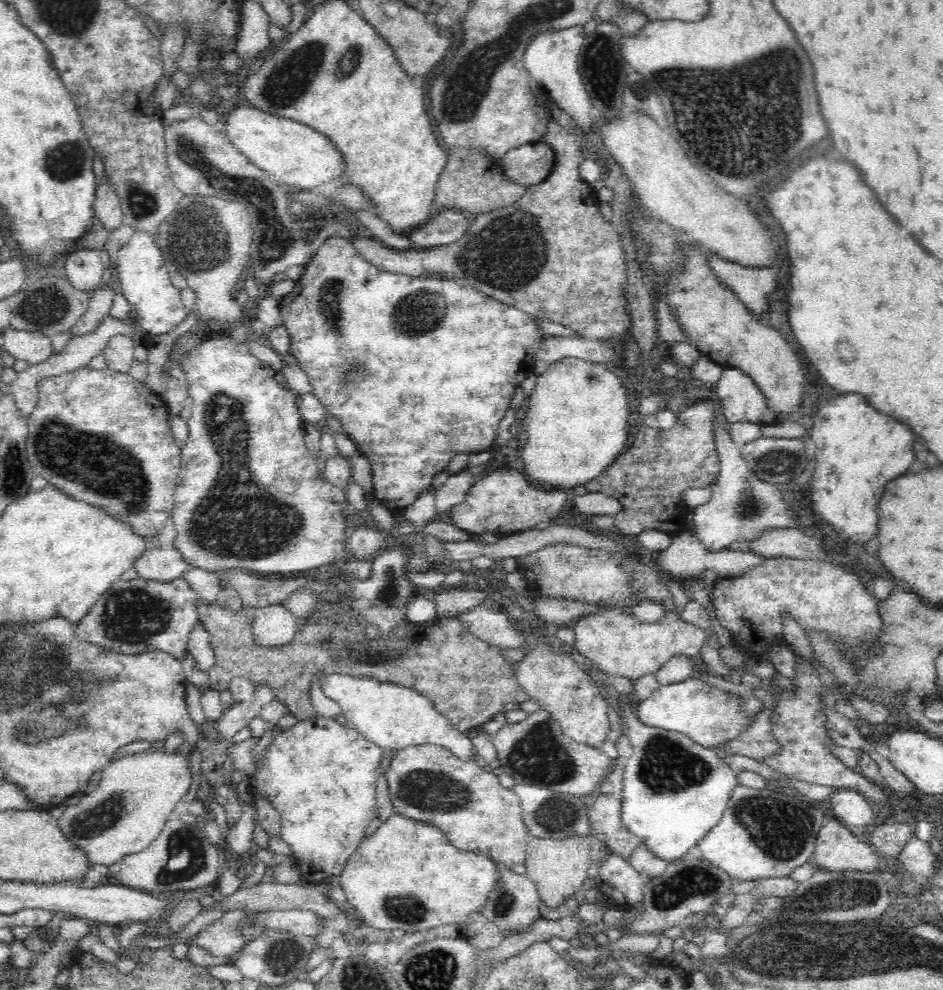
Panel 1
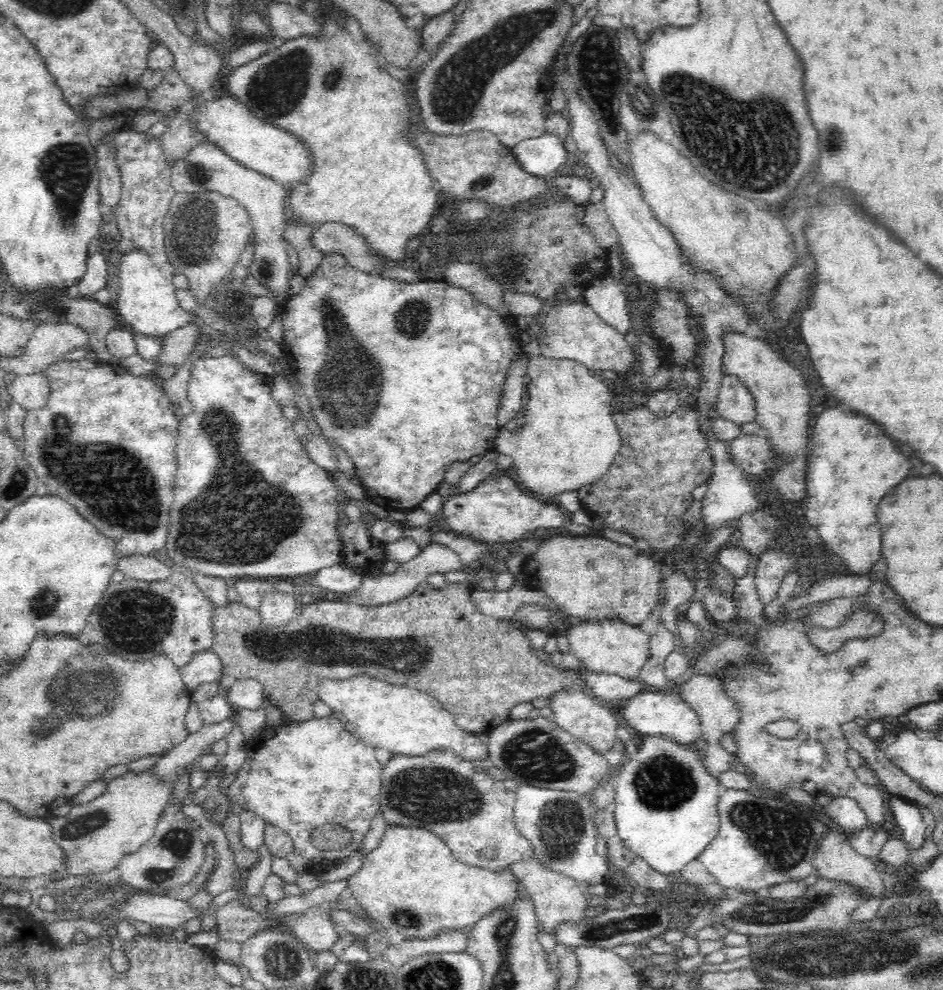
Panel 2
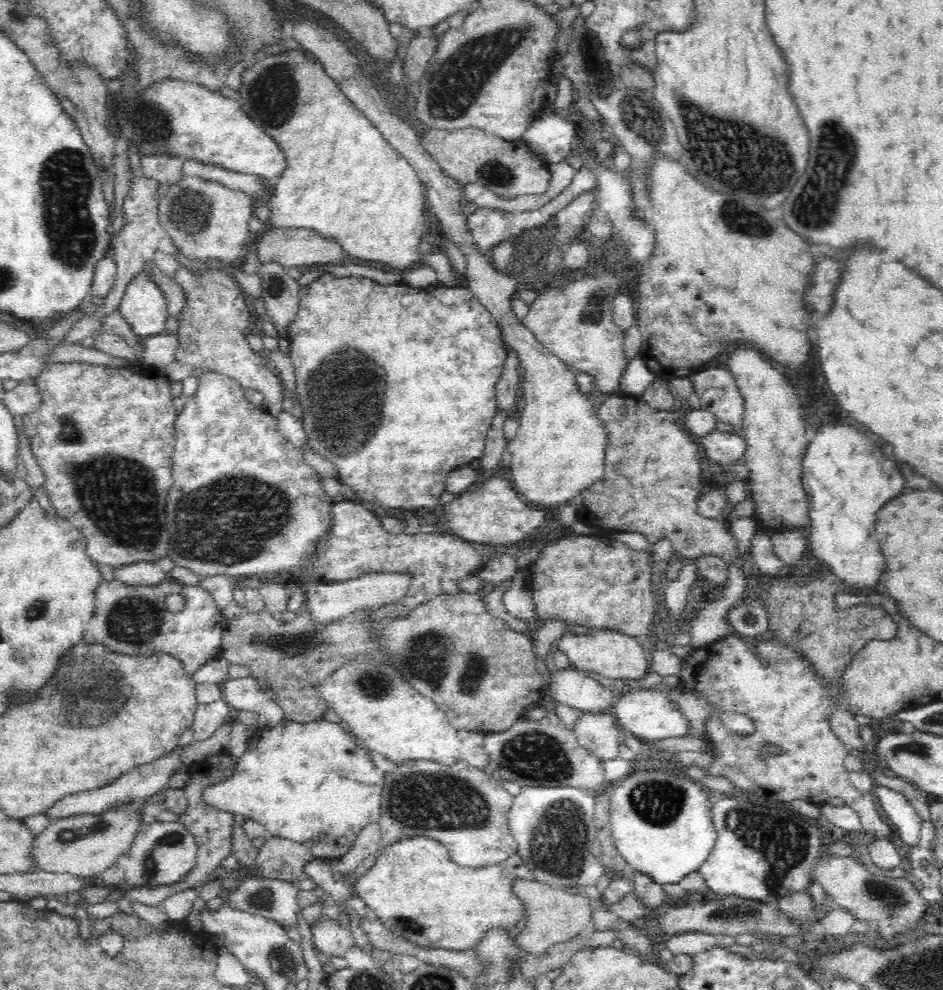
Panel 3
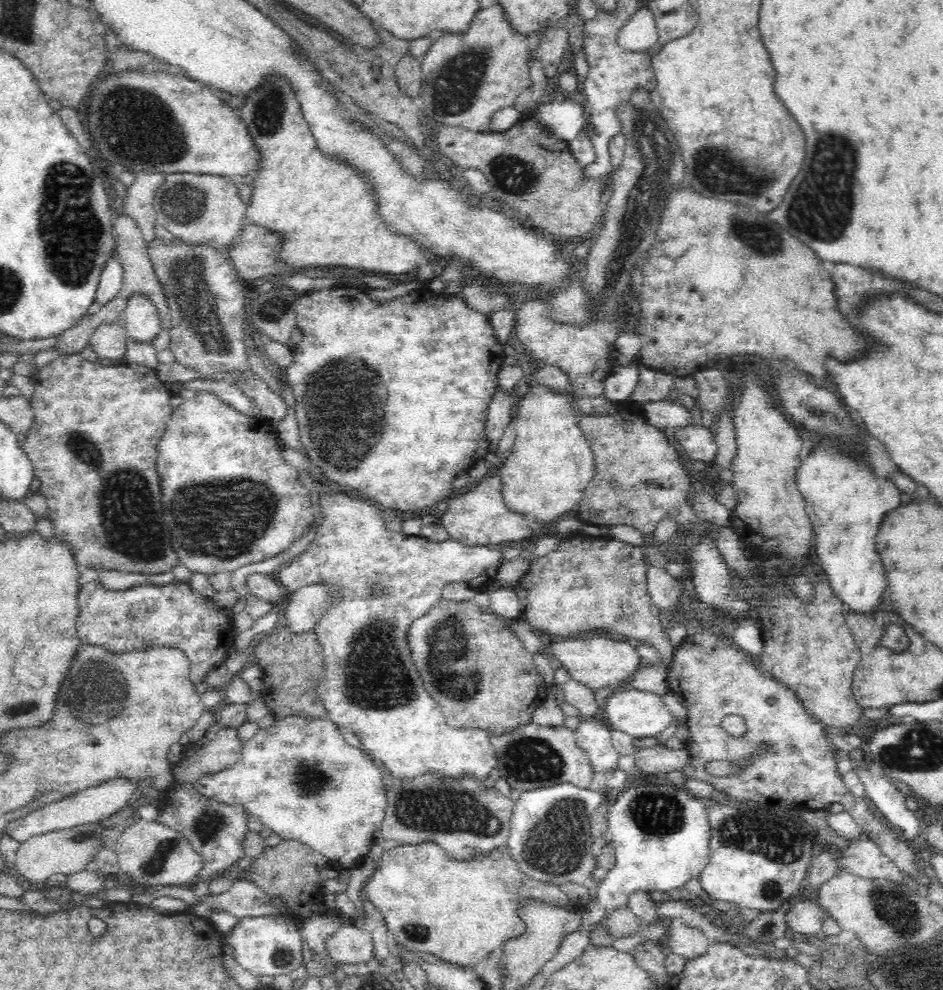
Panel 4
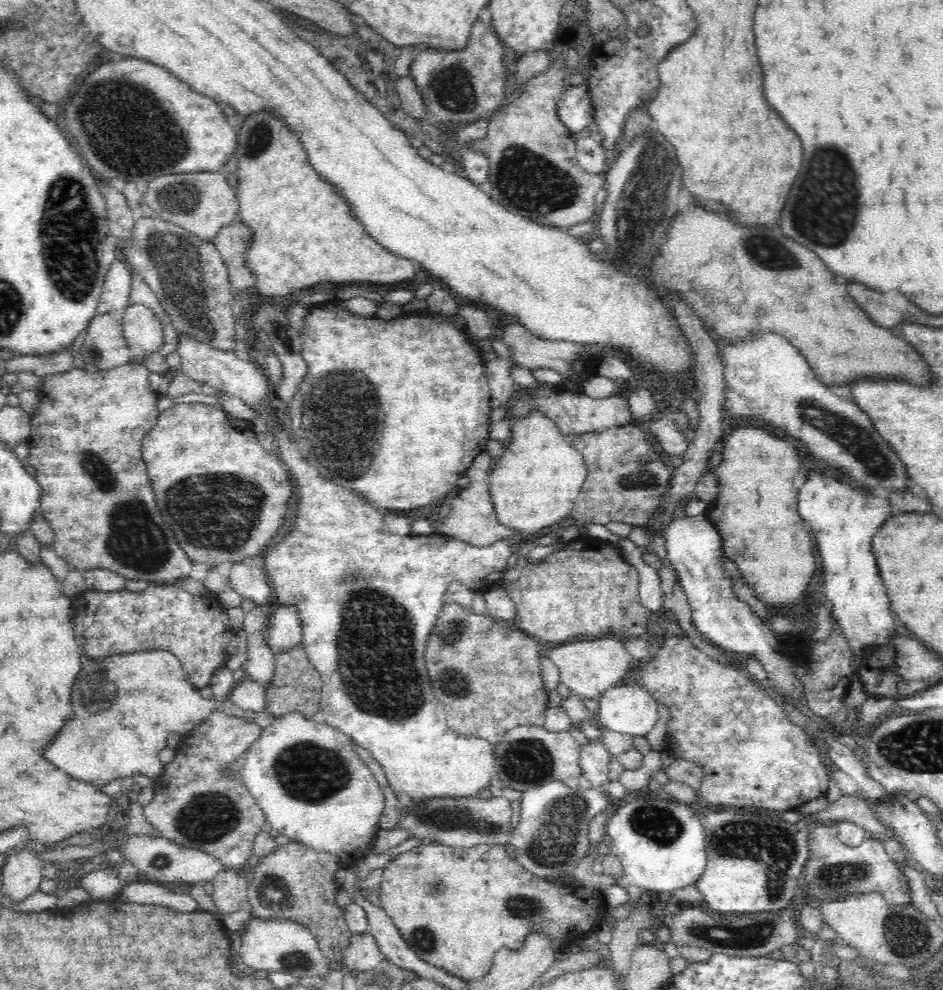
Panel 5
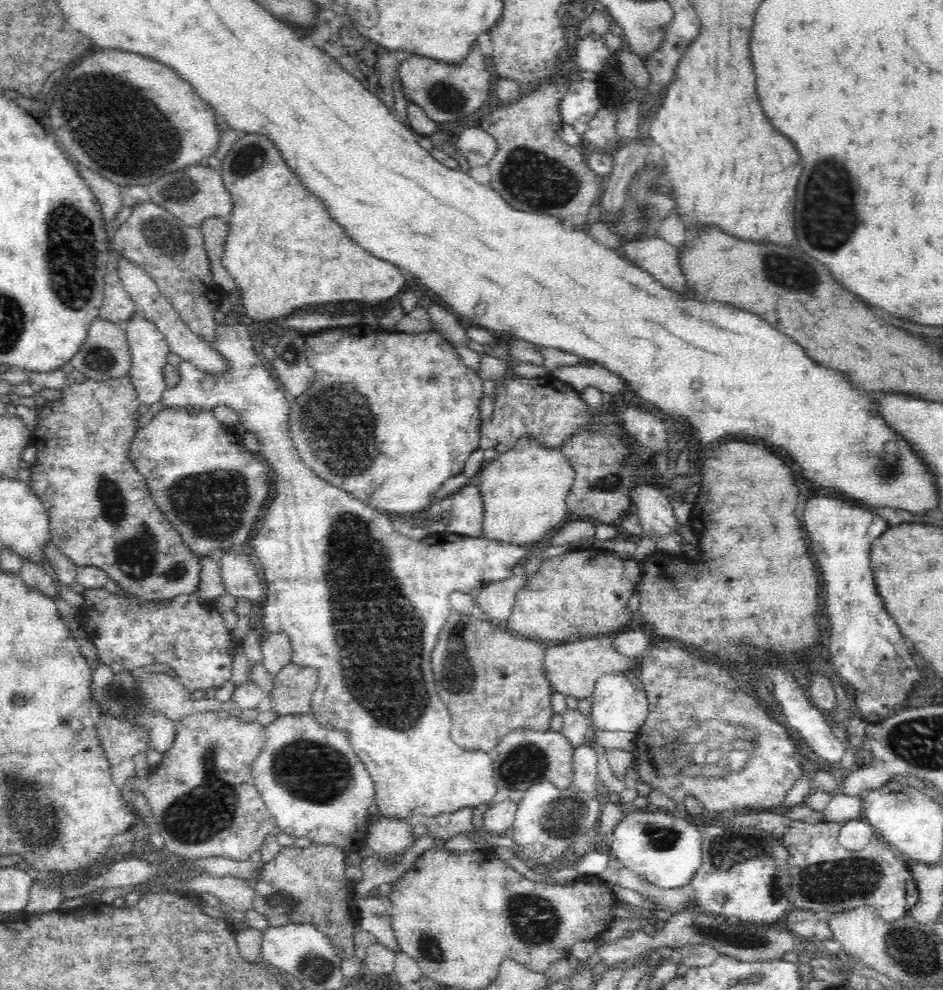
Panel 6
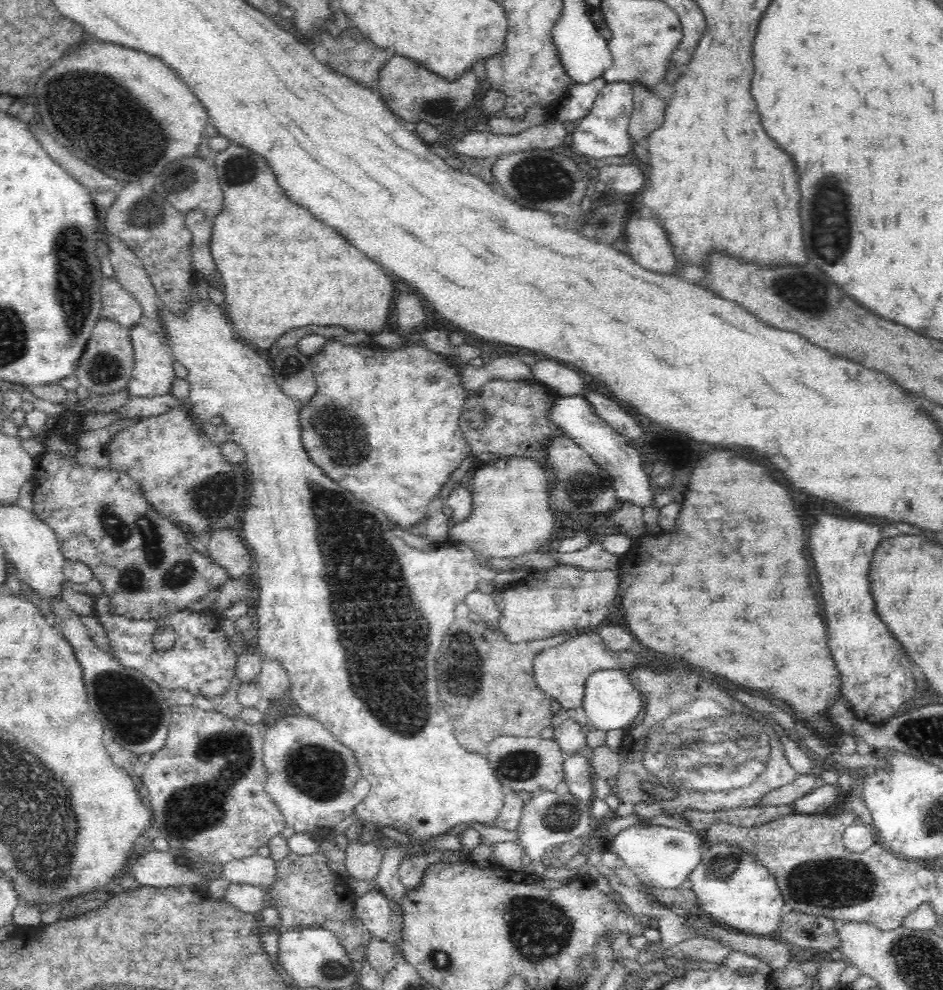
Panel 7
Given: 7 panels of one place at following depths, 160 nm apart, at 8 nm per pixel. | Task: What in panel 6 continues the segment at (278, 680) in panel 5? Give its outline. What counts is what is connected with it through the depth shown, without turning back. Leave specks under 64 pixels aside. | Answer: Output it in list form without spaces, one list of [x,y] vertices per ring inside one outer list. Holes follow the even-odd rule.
[[[290,662],[275,674],[273,689],[256,709],[259,712],[274,710],[280,716],[311,714],[317,684],[316,669]]]

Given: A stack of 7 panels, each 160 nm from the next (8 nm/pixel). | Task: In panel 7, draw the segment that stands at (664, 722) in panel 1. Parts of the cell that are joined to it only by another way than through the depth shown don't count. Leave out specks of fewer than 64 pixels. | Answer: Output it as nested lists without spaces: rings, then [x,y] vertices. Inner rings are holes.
[[[622,669],[594,671],[586,680],[584,696],[587,725],[598,730],[625,730],[642,709],[640,692],[630,682],[628,671]]]

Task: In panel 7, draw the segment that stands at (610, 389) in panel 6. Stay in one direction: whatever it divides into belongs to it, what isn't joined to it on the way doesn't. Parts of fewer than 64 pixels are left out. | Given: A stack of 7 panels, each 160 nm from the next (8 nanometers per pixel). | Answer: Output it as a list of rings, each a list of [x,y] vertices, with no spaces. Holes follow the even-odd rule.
[[[539,356],[531,369],[536,381],[554,390],[559,396],[583,394],[582,376],[572,367],[554,359]]]

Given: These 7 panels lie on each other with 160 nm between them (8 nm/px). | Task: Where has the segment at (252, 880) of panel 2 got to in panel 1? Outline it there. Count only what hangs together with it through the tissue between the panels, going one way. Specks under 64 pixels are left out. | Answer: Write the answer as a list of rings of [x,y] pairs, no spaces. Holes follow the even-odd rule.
[[[246,911],[224,914],[220,920],[208,924],[200,934],[193,936],[189,945],[197,949],[206,949],[212,956],[237,956],[247,944],[240,928],[240,920],[245,914]]]

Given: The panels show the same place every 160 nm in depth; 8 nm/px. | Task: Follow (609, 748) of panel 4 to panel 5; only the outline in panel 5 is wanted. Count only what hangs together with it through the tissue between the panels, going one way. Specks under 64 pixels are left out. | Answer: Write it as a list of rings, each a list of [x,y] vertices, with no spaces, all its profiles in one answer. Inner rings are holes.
[[[590,739],[583,744],[580,752],[580,768],[582,776],[595,789],[604,789],[608,784],[608,768],[610,768],[610,751],[604,745],[603,739]]]

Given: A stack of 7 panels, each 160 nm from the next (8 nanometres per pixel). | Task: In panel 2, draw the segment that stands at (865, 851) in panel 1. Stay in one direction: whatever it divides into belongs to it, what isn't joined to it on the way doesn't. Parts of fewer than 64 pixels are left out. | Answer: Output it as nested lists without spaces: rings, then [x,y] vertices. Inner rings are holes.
[[[834,827],[829,832],[826,832],[819,842],[819,848],[813,858],[813,868],[818,877],[852,883],[860,890],[871,894],[871,899],[884,900],[887,897],[884,890],[884,882],[880,875],[881,865],[879,862],[854,851],[854,847],[850,845],[849,836],[838,832]]]

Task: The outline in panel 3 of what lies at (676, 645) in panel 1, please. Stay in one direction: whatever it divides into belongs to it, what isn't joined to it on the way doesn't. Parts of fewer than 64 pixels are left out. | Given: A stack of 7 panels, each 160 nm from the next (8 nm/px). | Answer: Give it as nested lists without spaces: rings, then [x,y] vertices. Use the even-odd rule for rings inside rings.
[[[597,629],[590,634],[564,634],[557,642],[558,650],[572,661],[572,668],[584,672],[598,672],[606,678],[643,678],[649,669],[649,659],[637,637],[614,629]]]

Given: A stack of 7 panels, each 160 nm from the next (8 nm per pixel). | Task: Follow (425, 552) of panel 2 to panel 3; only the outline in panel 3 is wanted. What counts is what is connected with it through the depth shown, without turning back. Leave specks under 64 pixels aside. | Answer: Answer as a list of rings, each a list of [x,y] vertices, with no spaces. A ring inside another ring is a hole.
[[[390,572],[365,574],[344,582],[308,583],[303,587],[306,600],[301,608],[310,611],[316,623],[328,623],[358,609],[378,608],[402,600],[412,582],[410,578],[412,578],[410,573]]]

